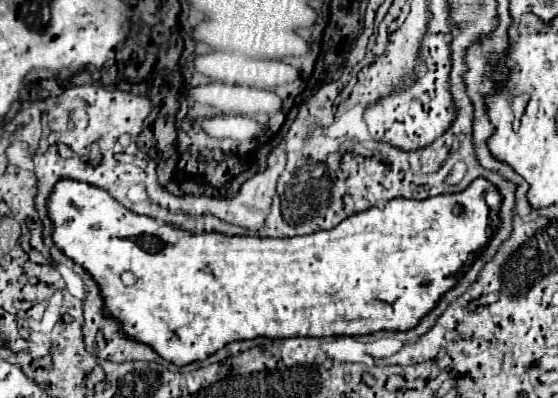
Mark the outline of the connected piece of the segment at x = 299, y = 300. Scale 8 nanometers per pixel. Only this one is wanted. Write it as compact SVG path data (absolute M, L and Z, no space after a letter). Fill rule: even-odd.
M484 177L474 179L464 191L460 193L448 193L448 195L436 195L422 201L416 199L392 199L382 209L370 207L368 211L356 213L348 219L344 219L340 225L328 231L318 231L312 235L292 237L292 239L260 239L260 237L228 237L222 233L190 233L182 229L168 227L164 223L158 223L156 219L136 215L122 207L116 199L112 199L104 189L94 187L84 181L74 179L60 179L54 183L52 193L46 201L48 217L54 225L52 241L56 247L74 263L78 263L98 285L100 297L104 301L102 313L110 319L116 319L120 323L122 333L138 343L144 343L152 347L162 359L182 367L190 365L194 361L202 361L208 355L216 353L224 345L240 339L254 339L254 337L270 337L270 339L288 339L288 337L344 337L344 335L368 335L376 331L408 331L420 323L424 315L428 315L440 301L440 297L454 289L460 281L460 277L472 267L472 263L478 259L482 249L488 243L488 227L500 225L500 205L502 195L496 185L486 181ZM130 271L134 275L134 283L128 287L122 283L122 273Z

